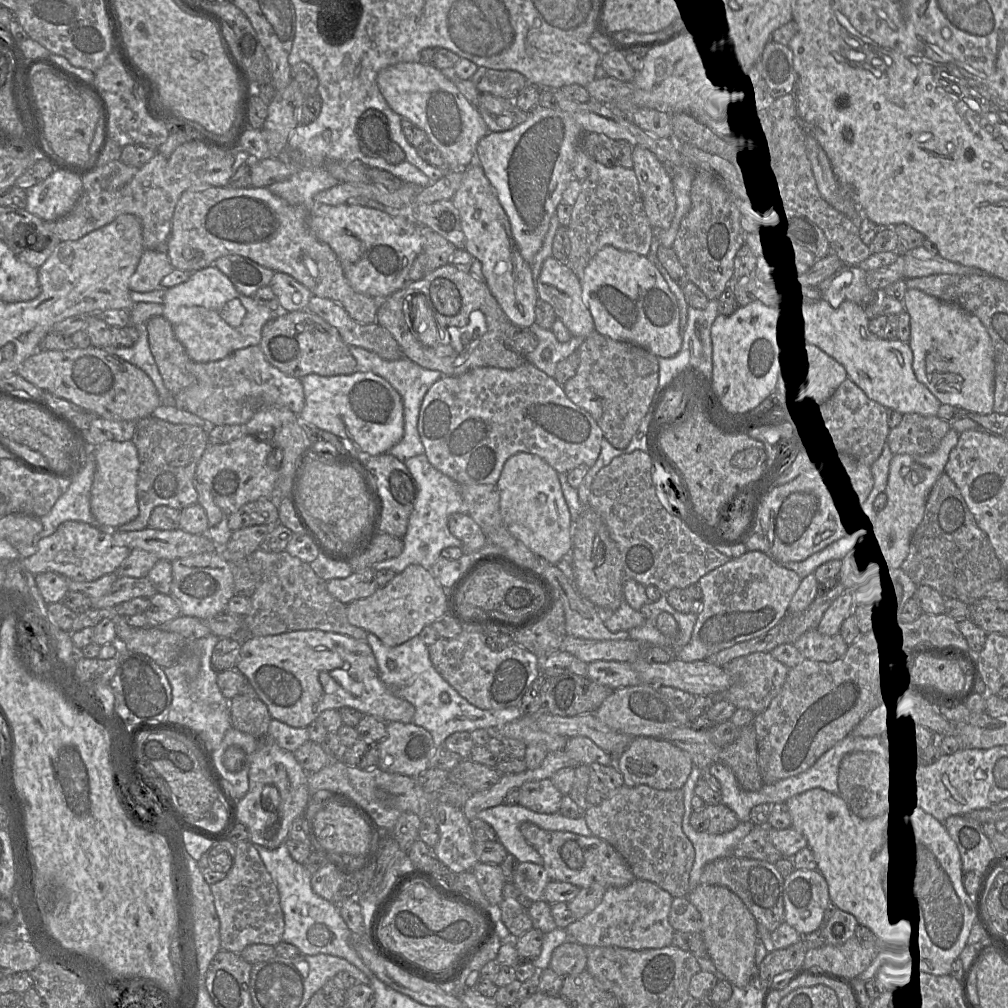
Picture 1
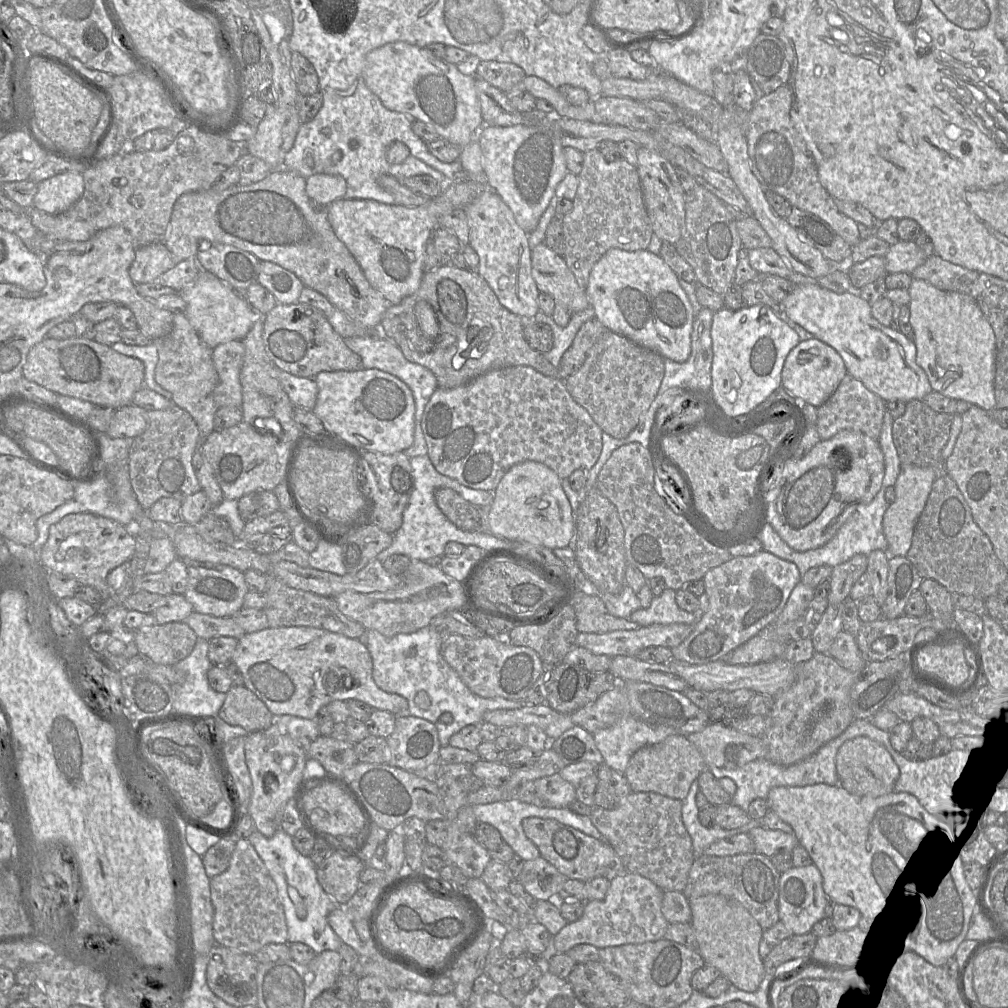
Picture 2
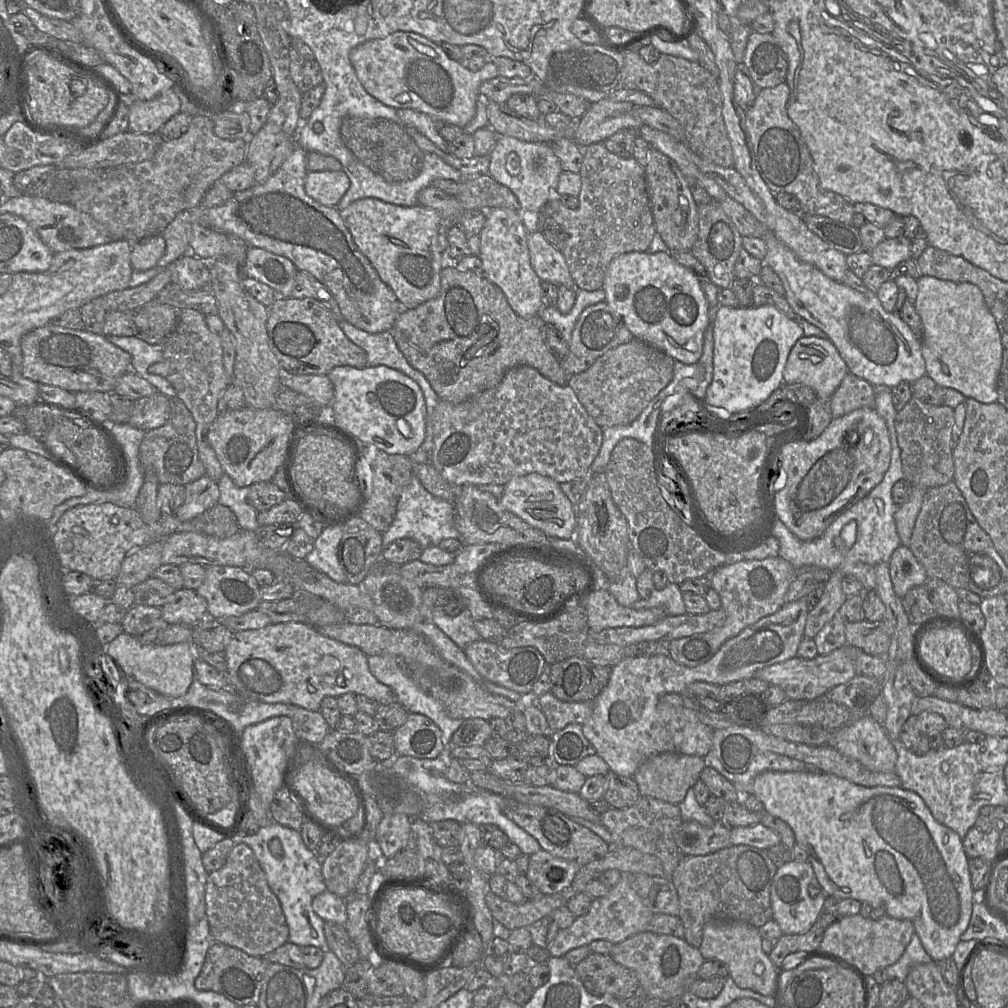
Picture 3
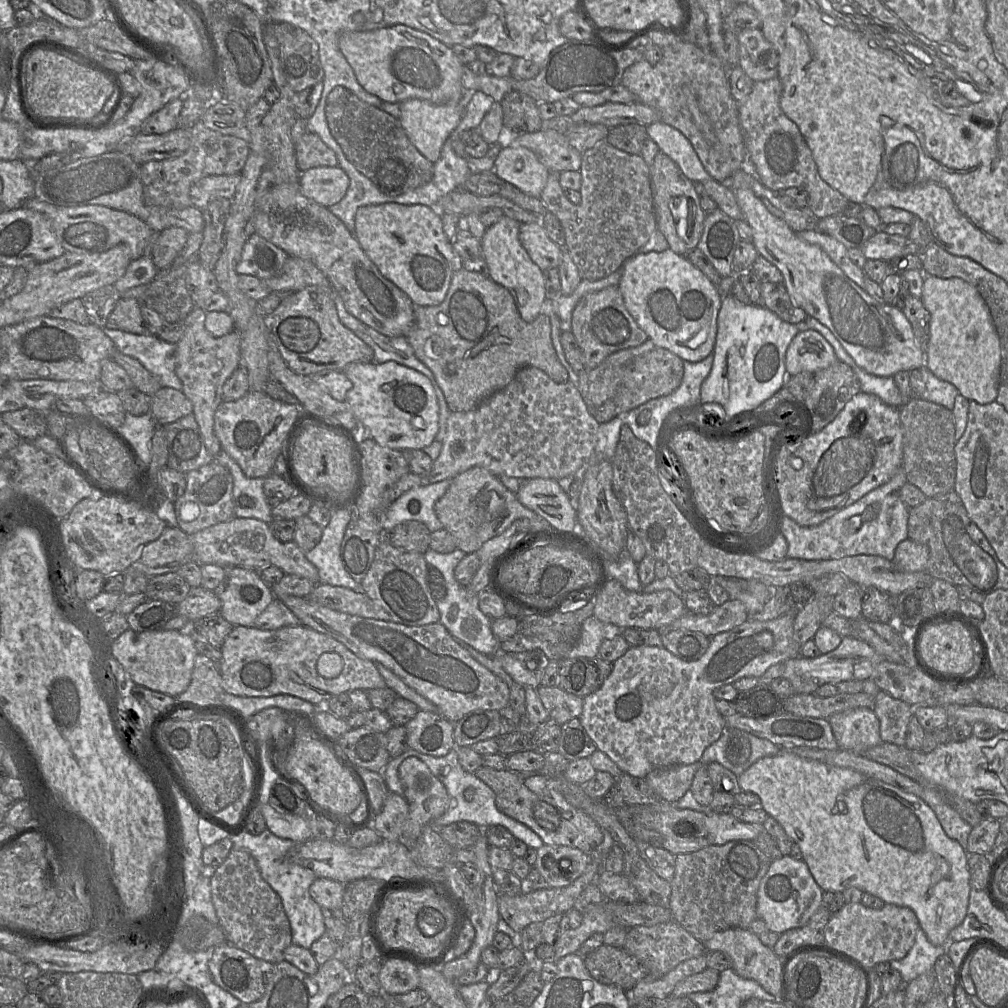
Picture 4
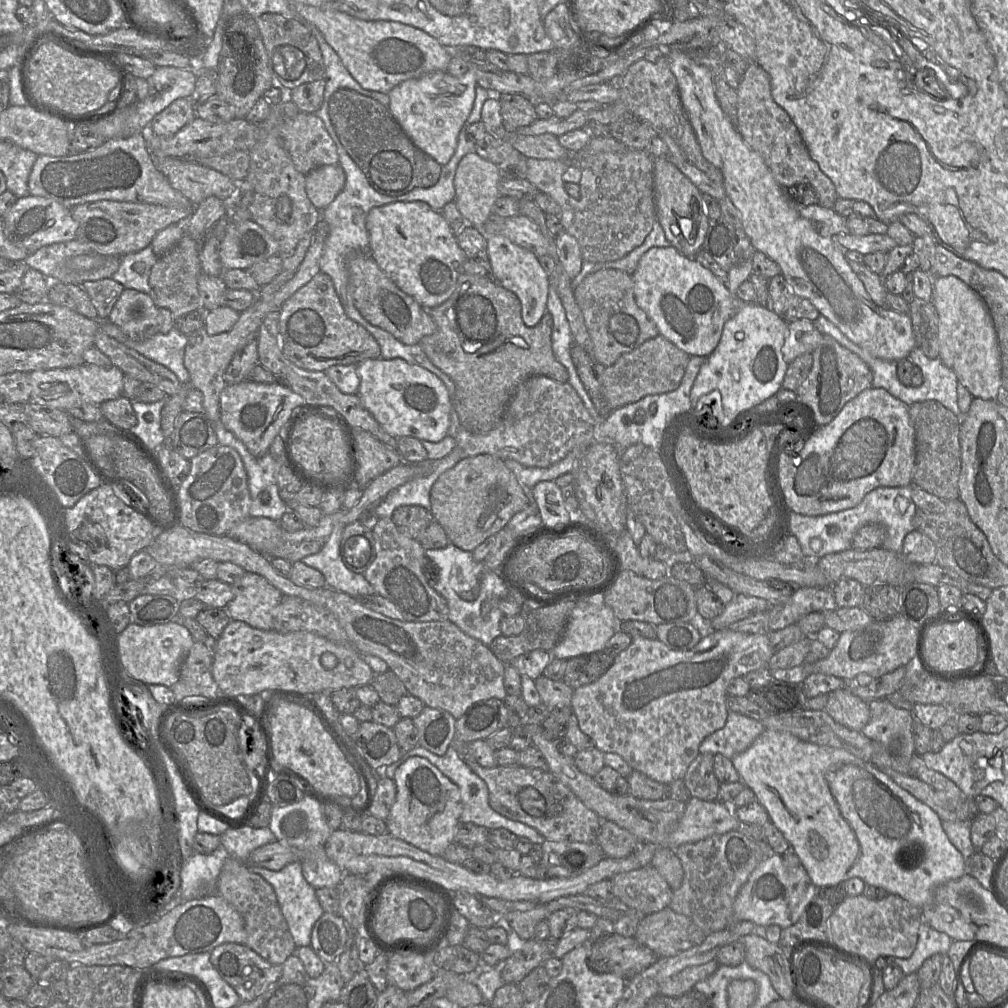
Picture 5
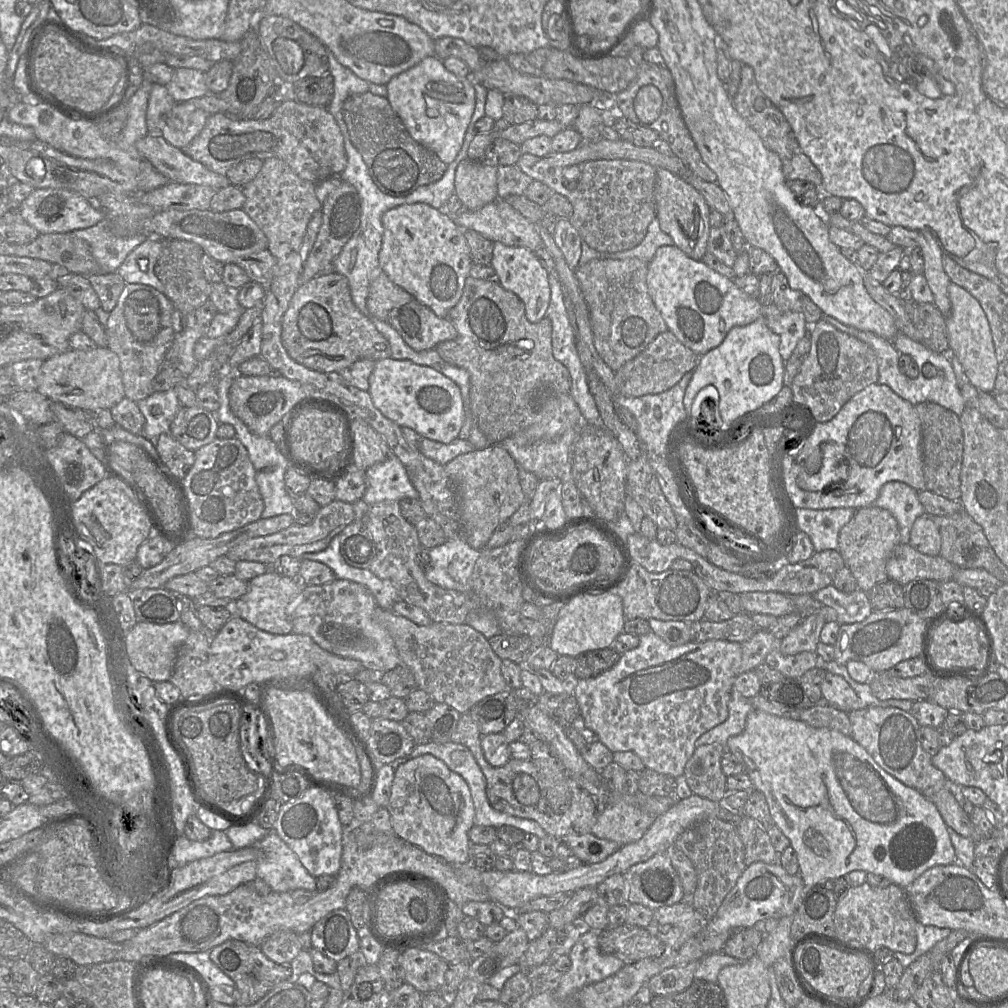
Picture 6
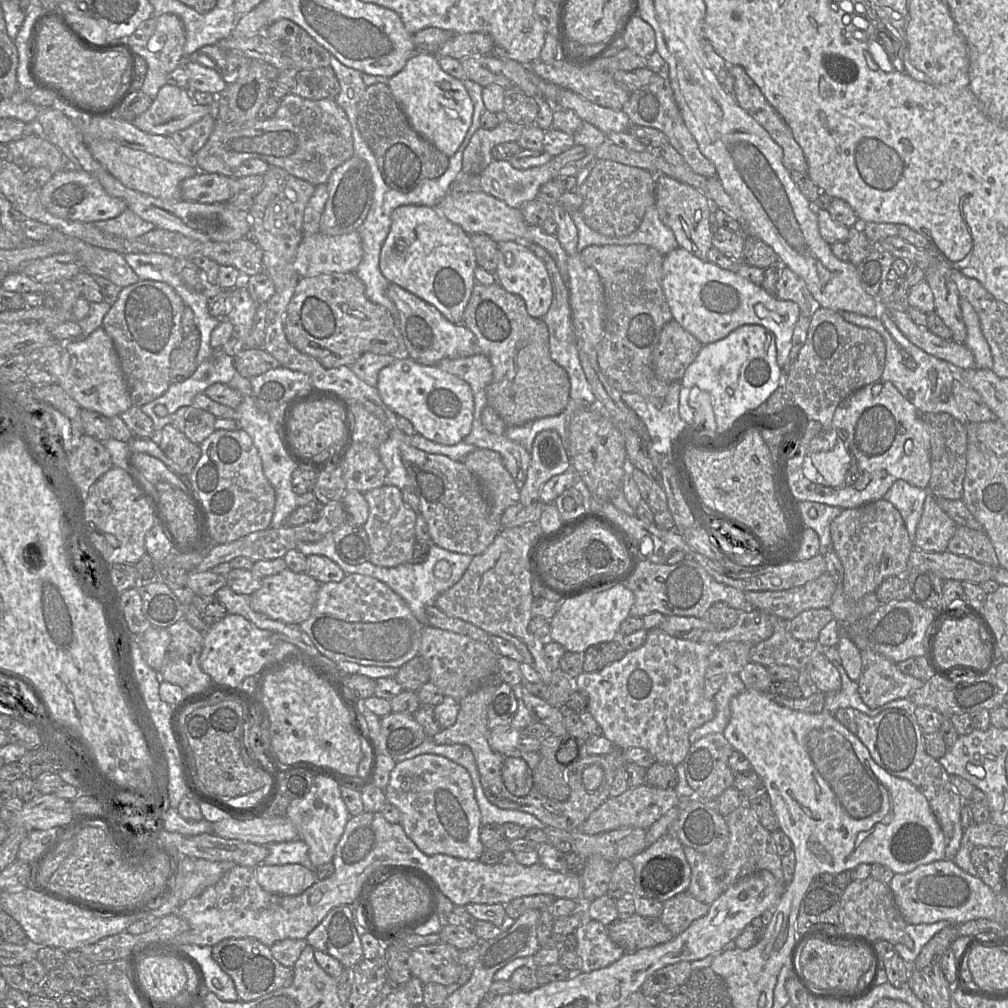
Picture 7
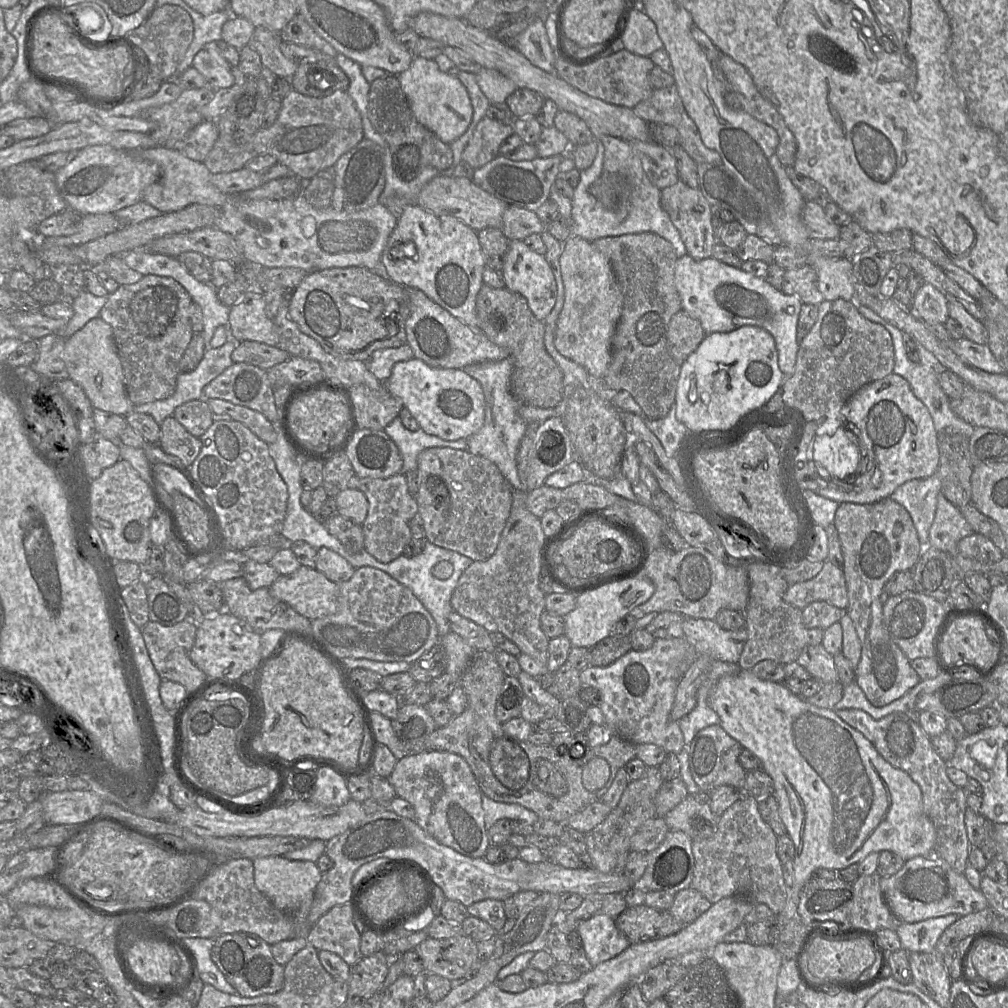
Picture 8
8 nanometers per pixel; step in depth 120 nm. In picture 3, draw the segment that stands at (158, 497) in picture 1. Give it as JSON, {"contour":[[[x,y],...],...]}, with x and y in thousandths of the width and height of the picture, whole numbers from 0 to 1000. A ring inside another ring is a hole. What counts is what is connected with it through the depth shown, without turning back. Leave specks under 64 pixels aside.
{"contour":[[[177,394],[170,396],[170,410],[166,420],[145,429],[138,444],[138,456],[145,466],[152,466],[159,480],[186,481],[204,471],[197,454],[194,419],[188,407]]]}

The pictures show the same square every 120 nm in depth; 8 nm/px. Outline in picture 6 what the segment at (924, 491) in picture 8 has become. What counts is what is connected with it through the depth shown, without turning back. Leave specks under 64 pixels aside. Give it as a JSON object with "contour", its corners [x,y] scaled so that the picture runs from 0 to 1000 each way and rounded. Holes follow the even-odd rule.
{"contour":[[[884,477],[876,481],[867,501],[881,506],[889,515],[893,529],[893,539],[901,540],[903,527],[908,516],[918,509],[911,489],[902,481]]]}

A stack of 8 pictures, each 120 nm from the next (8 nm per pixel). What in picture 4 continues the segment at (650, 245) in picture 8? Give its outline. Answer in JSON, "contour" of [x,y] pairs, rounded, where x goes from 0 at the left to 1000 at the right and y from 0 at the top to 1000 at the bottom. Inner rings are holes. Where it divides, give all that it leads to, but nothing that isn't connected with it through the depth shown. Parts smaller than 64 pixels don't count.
{"contour":[[[613,284],[579,293],[568,308],[566,329],[578,350],[580,367],[591,365],[609,349],[635,343],[643,336],[622,308]]]}

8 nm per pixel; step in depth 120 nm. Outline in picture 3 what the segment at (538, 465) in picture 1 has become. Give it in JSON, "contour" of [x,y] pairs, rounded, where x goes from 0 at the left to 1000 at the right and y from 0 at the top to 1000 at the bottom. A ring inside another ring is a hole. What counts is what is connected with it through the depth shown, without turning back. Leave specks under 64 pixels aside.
{"contour":[[[534,469],[509,473],[500,481],[495,494],[497,502],[520,516],[530,524],[539,527],[542,531],[567,535],[571,530],[571,502],[566,500],[556,480],[549,475]]]}

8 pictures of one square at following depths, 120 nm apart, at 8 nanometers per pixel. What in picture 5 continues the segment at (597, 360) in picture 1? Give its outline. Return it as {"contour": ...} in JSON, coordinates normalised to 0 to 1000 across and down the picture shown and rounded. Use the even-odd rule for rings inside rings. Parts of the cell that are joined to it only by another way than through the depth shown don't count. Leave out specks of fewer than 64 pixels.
{"contour":[[[655,331],[615,353],[609,361],[598,365],[596,371],[599,393],[606,407],[630,400],[643,392],[670,387],[678,375],[684,355],[685,352]]]}

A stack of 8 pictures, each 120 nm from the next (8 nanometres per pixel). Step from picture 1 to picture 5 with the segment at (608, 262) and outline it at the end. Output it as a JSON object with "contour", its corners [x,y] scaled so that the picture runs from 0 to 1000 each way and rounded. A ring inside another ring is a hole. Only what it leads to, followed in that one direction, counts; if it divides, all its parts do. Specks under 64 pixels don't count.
{"contour":[[[668,244],[647,245],[646,247],[644,247],[636,255],[631,268],[627,272],[627,276],[629,279],[629,293],[630,293],[630,298],[632,303],[651,321],[655,332],[660,334],[662,337],[667,339],[670,343],[672,343],[674,346],[681,349],[685,353],[702,353],[707,349],[707,347],[710,345],[710,343],[713,340],[719,319],[727,313],[727,312],[729,311],[733,303],[733,297],[731,293],[730,295],[725,293],[721,284],[716,279],[714,279],[704,268],[697,265],[688,256],[684,256],[682,254],[679,254]]]}

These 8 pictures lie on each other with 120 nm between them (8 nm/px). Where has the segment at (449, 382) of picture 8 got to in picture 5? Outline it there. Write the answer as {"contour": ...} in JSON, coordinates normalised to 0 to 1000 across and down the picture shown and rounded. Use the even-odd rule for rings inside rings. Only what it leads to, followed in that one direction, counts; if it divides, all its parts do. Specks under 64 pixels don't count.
{"contour":[[[378,354],[355,360],[353,368],[357,376],[354,392],[359,402],[385,431],[393,435],[409,433],[426,438],[436,438],[444,432],[447,398],[442,383],[433,372],[398,355],[383,357]]]}

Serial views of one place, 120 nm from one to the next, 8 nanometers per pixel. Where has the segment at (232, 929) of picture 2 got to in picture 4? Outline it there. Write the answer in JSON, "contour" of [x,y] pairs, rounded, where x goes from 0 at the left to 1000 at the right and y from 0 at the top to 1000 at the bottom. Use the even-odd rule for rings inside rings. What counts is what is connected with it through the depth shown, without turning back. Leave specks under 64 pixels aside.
{"contour":[[[230,842],[223,854],[212,864],[208,873],[210,895],[225,936],[253,950],[275,956],[282,952],[282,942],[290,937],[287,912],[277,888],[260,871],[255,855],[244,843]]]}

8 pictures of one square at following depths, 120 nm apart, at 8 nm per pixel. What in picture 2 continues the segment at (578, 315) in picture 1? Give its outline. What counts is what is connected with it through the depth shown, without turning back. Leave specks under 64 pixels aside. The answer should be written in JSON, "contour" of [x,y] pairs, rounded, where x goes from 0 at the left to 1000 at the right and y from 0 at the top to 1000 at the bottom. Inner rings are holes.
{"contour":[[[539,240],[527,248],[528,274],[537,291],[547,293],[553,302],[561,304],[566,312],[580,308],[585,304],[580,288],[572,281],[559,254],[552,252]]]}

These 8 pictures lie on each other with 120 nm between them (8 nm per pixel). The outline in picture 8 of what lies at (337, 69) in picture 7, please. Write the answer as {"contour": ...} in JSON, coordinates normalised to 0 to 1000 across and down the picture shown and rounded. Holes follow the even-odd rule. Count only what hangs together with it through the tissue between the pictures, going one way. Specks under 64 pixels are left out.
{"contour":[[[338,53],[334,54],[333,62],[347,79],[343,90],[351,99],[358,113],[359,121],[361,121],[361,116],[364,116],[365,113],[365,97],[368,82],[374,77],[387,74],[387,72],[370,65],[358,65],[356,63]]]}

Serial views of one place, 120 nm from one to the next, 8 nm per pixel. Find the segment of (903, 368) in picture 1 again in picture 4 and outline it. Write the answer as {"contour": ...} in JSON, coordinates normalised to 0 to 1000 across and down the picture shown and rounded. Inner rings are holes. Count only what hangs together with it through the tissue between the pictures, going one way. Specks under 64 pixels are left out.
{"contour":[[[725,188],[738,217],[747,229],[746,241],[753,253],[771,265],[777,274],[777,282],[792,305],[803,314],[818,322],[831,336],[850,363],[862,371],[872,374],[886,374],[892,368],[905,368],[918,362],[918,347],[907,333],[905,323],[894,305],[879,302],[864,295],[844,278],[812,244],[794,237],[777,218],[766,213],[756,199],[745,188]]]}

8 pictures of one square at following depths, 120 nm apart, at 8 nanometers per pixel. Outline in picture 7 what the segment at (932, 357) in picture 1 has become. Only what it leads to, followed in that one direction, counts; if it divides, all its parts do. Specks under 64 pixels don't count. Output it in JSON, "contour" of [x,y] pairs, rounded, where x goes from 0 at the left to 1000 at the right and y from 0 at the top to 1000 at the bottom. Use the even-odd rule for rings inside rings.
{"contour":[[[954,295],[952,306],[958,323],[958,336],[955,341],[965,350],[967,365],[984,366],[985,354],[982,343],[975,332],[971,313],[963,301]]]}

